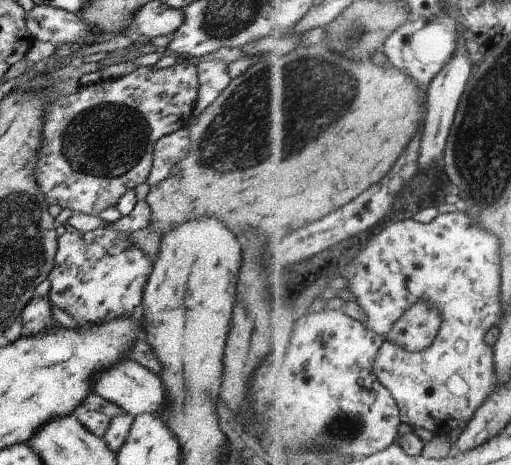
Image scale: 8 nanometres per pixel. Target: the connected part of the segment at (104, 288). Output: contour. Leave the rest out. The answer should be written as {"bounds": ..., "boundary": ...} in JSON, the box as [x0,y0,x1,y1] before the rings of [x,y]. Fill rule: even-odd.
{"bounds":[47,227,153,325],"boundary":[[[107,227],[84,233],[72,230],[58,236],[52,270],[47,278],[50,282],[47,298],[51,305],[58,306],[80,325],[102,324],[118,316],[130,316],[142,300],[142,288],[153,264],[144,251],[127,238],[128,235],[128,231],[120,233]]]}

